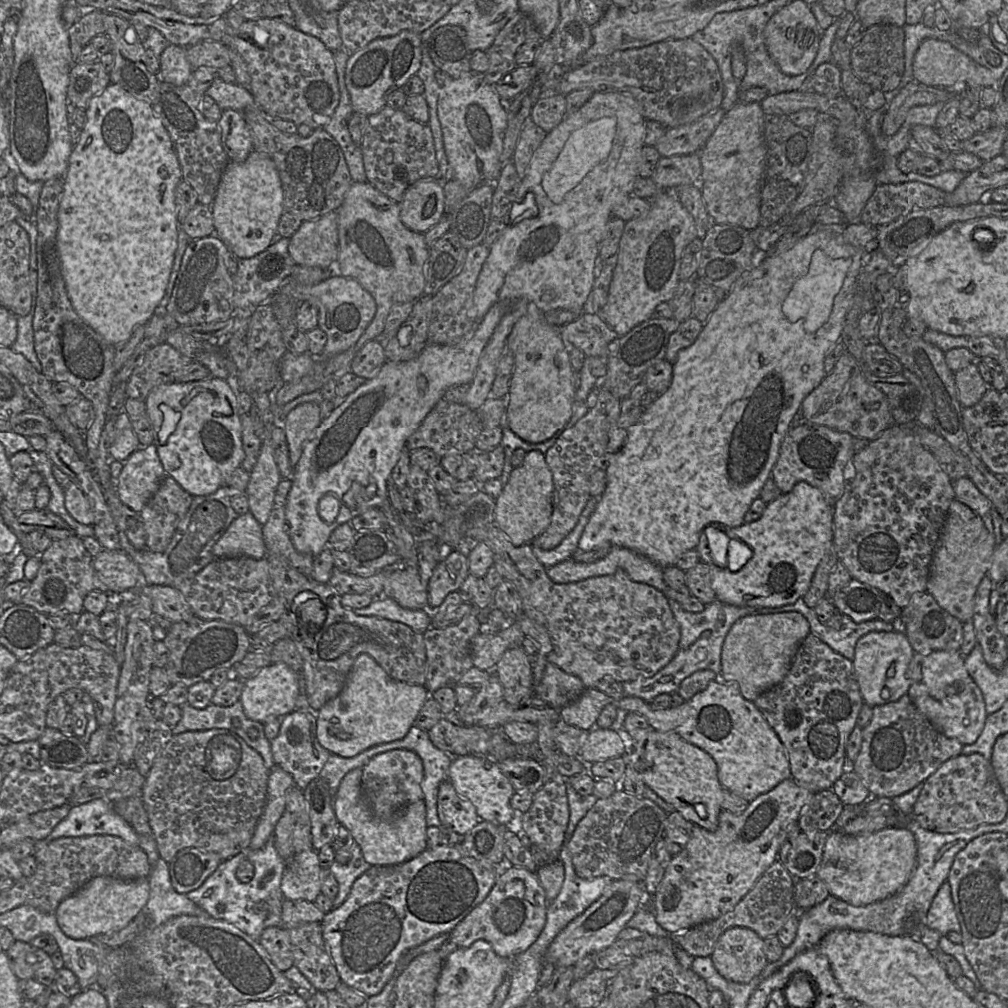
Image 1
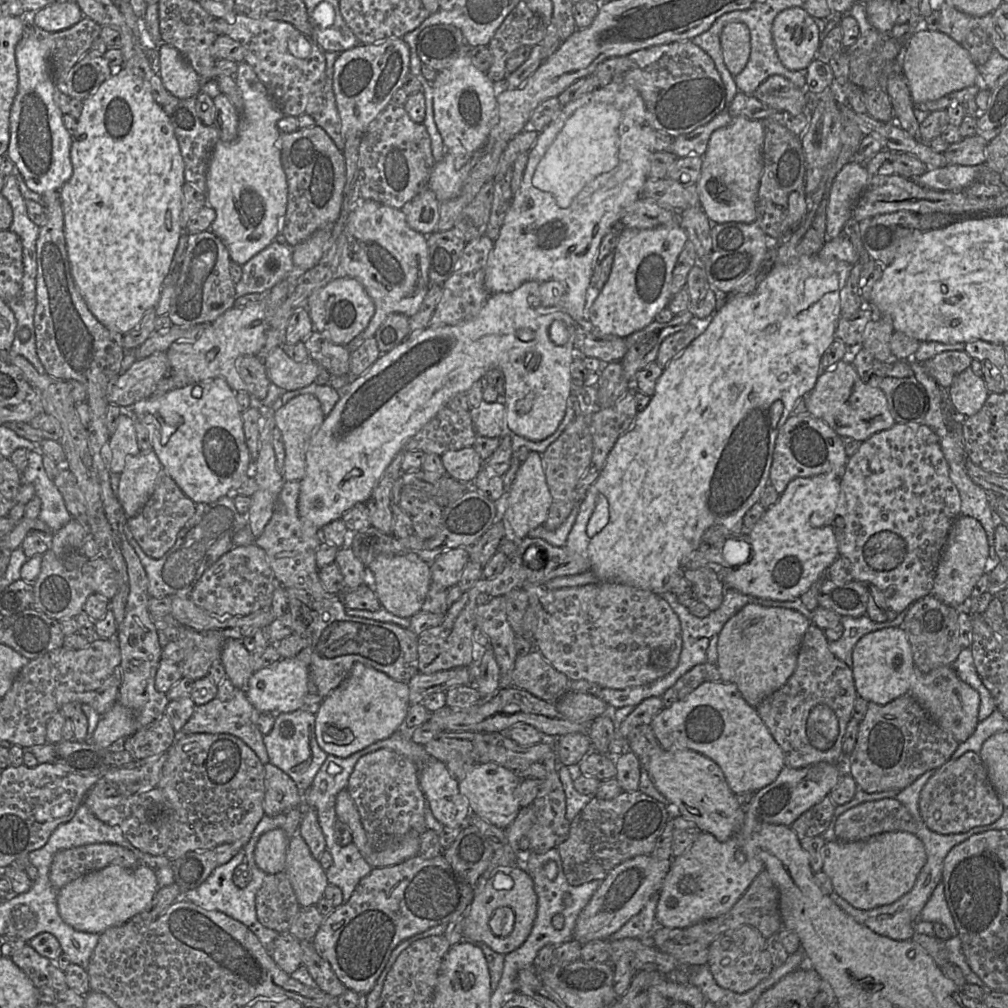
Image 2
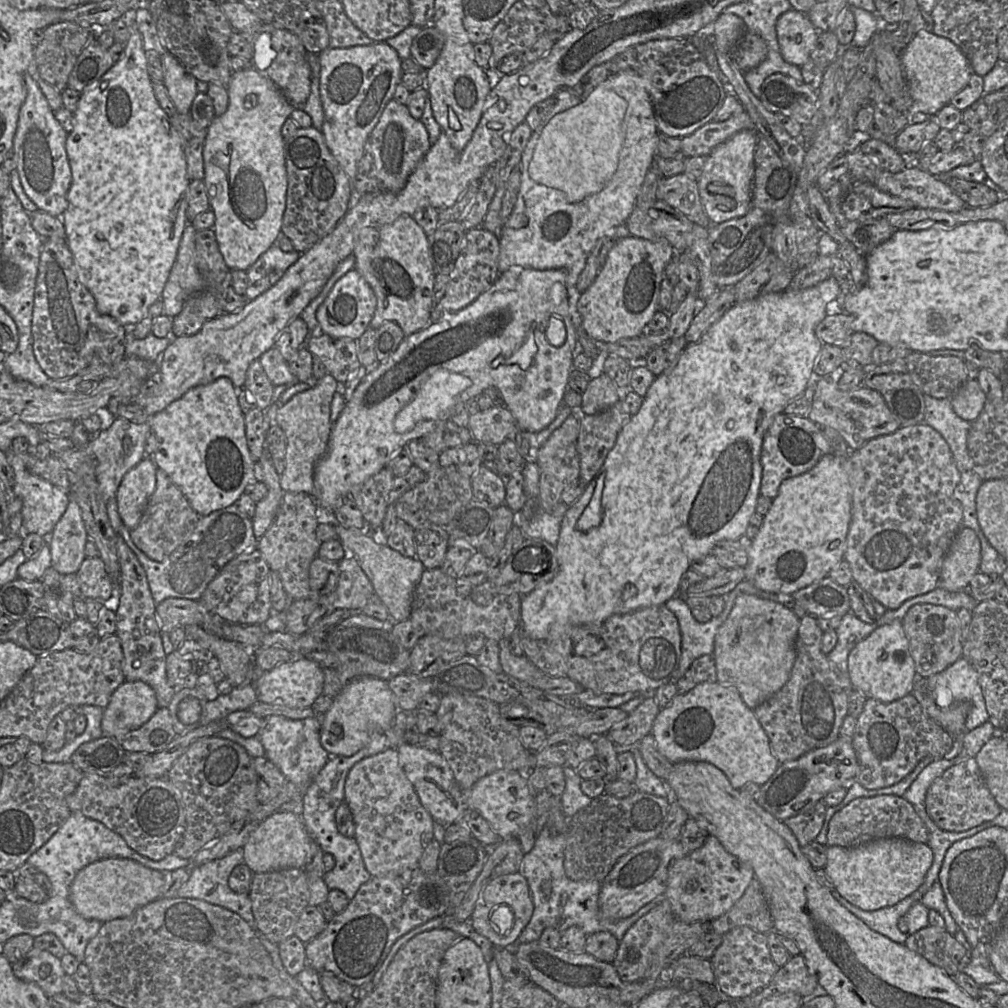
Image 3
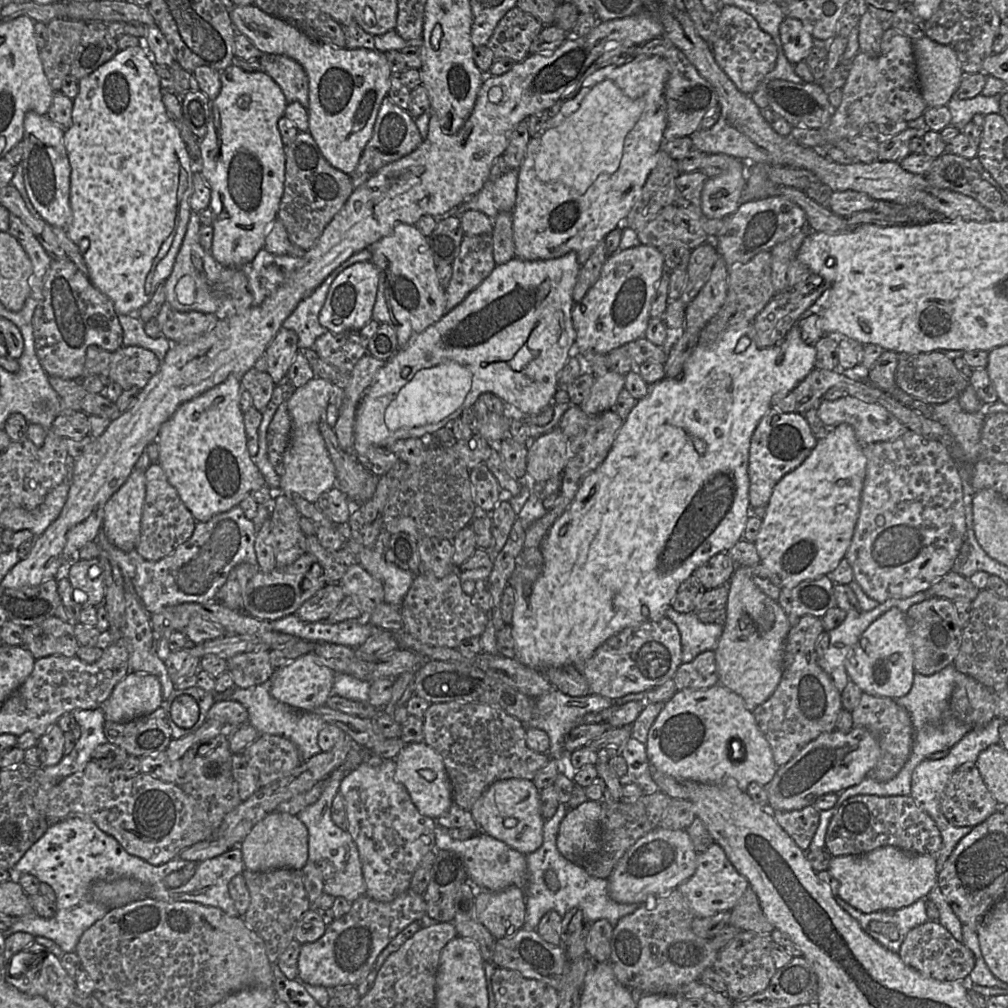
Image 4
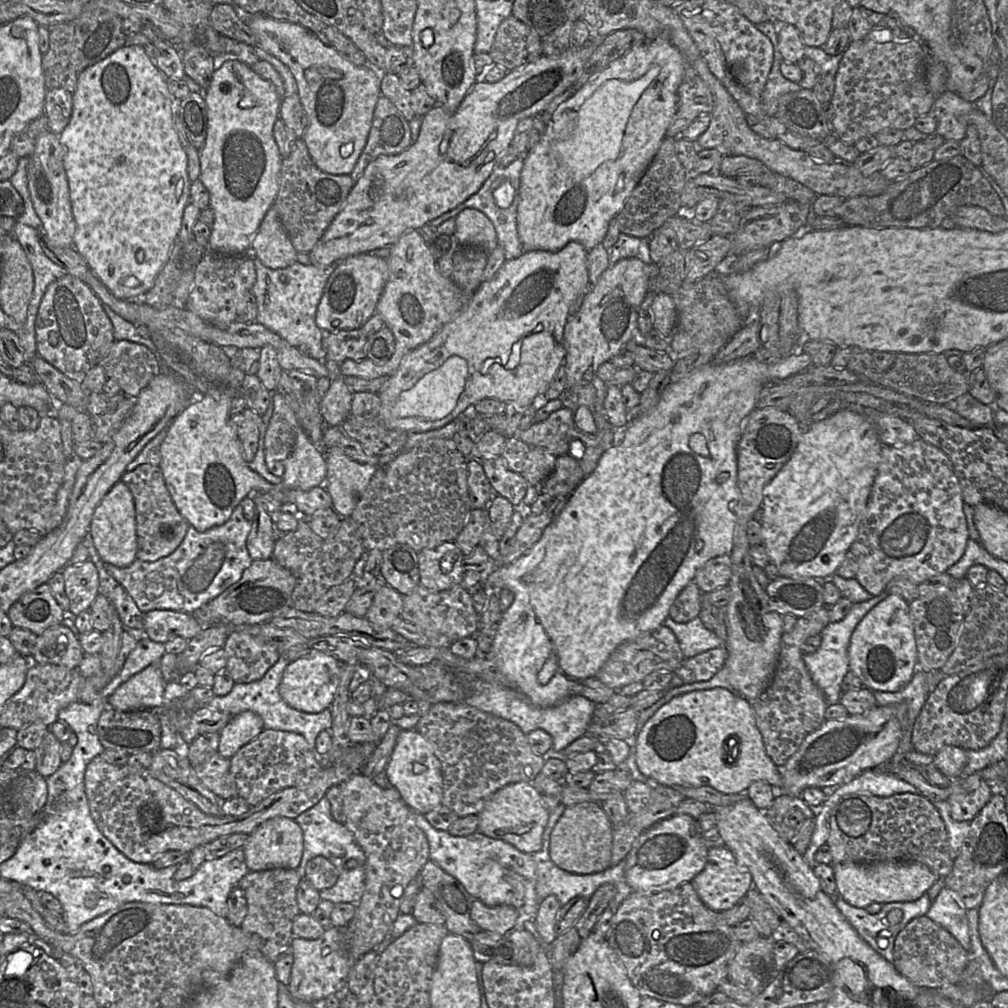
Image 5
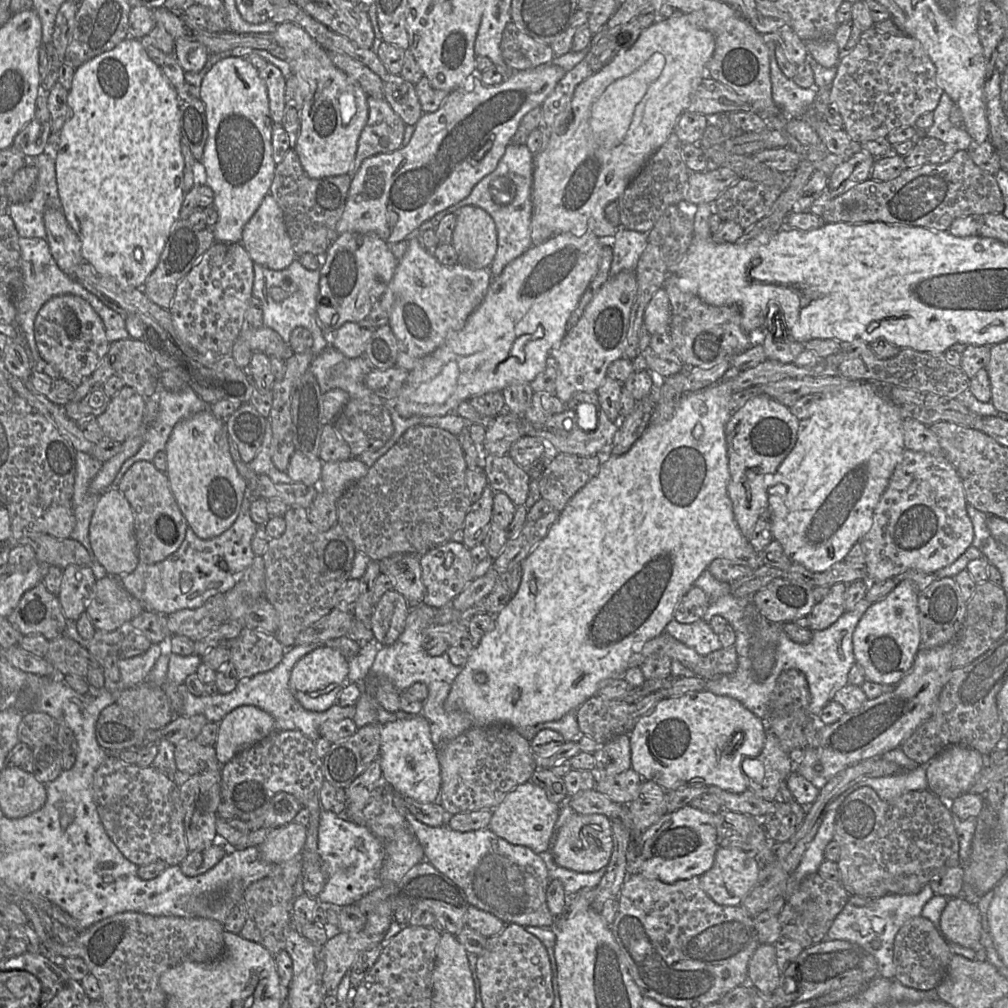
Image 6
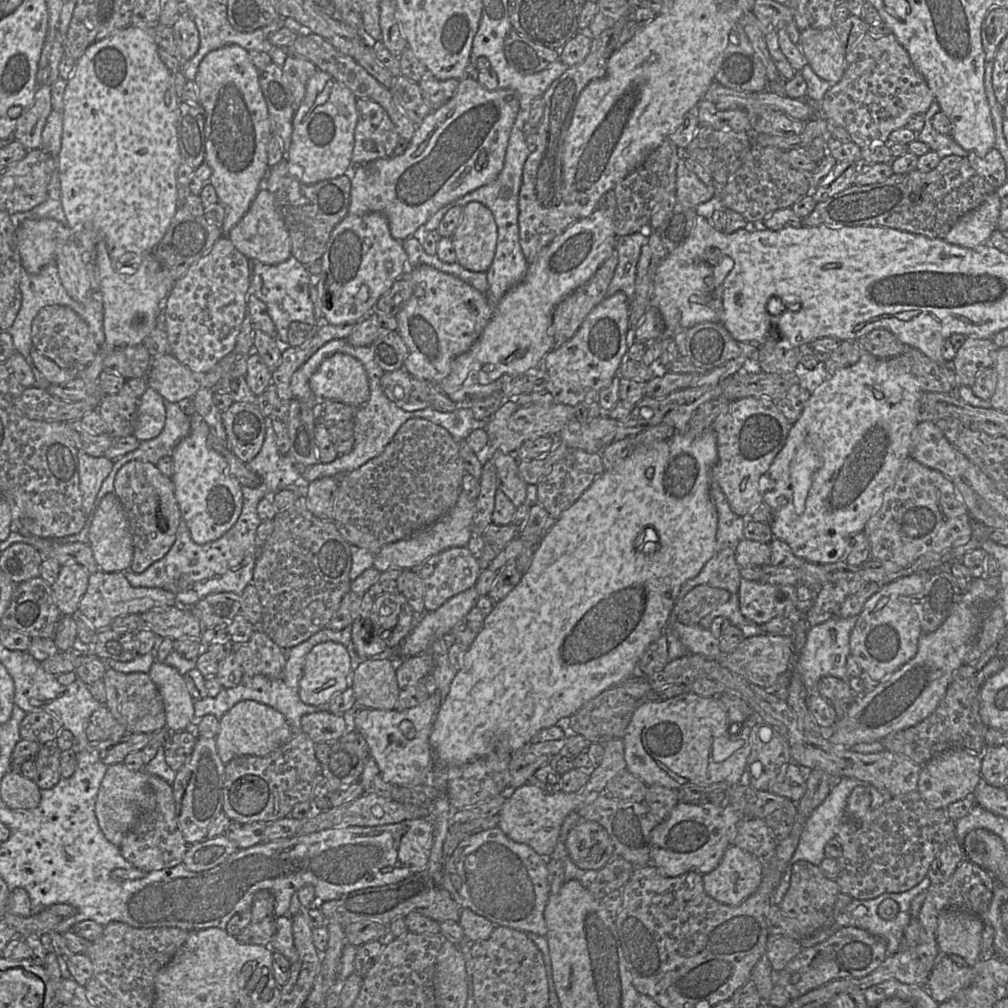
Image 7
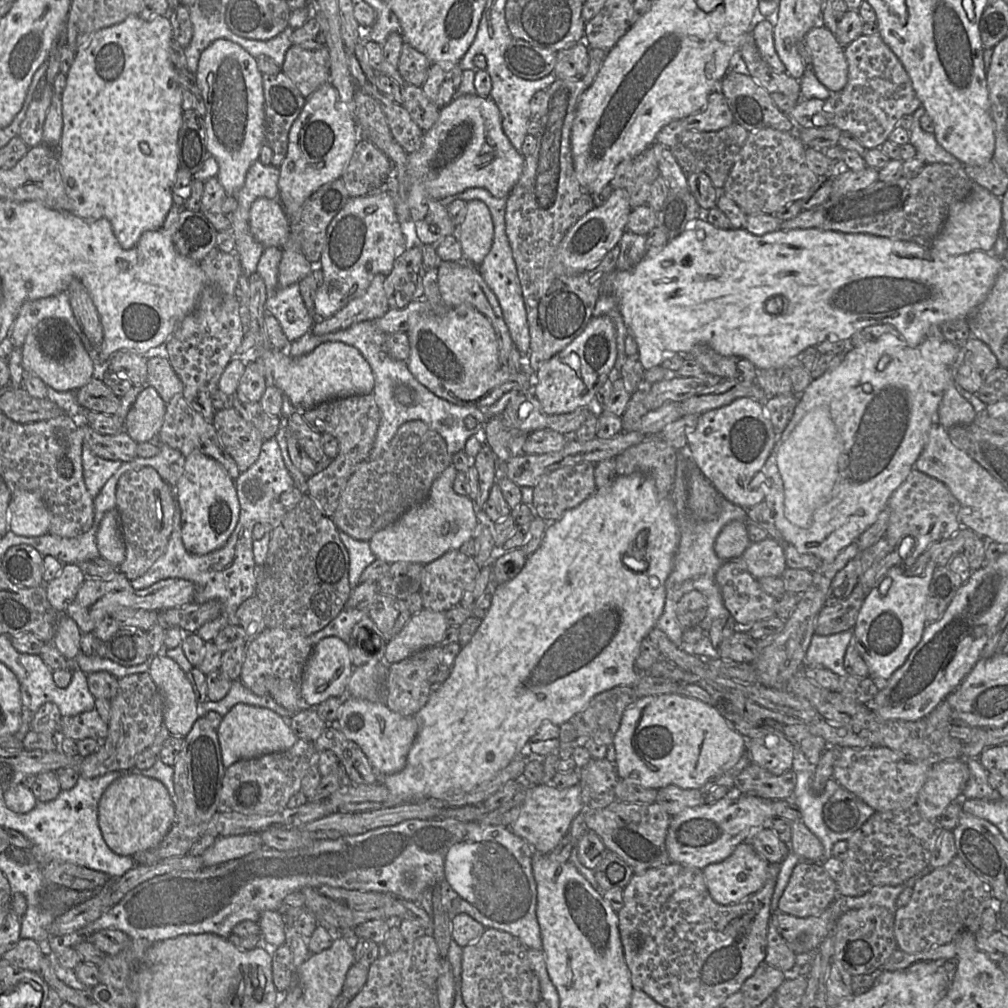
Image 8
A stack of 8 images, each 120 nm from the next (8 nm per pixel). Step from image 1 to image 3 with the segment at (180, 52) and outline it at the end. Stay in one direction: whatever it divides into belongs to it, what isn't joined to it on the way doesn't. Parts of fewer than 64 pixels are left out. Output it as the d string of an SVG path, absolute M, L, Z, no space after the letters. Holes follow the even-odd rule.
M170 52L161 55L164 79L168 95L179 114L190 114L197 95L197 79L190 74Z

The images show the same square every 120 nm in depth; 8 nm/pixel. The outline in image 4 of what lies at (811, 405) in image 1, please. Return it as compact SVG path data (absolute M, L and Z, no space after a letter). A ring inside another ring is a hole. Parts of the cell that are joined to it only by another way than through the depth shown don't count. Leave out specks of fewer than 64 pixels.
M850 395L840 397L834 401L822 399L817 407L817 415L829 428L834 428L841 423L851 425L854 429L856 439L861 446L867 446L876 442L892 441L909 430L880 404L867 403Z

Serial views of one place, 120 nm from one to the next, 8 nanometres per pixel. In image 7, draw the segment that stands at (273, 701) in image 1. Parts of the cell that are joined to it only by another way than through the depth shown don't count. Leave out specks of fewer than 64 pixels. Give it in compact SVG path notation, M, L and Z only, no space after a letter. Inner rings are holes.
M327 641L314 646L306 657L303 675L299 681L300 699L311 706L326 706L337 694L350 687L352 658L347 647Z

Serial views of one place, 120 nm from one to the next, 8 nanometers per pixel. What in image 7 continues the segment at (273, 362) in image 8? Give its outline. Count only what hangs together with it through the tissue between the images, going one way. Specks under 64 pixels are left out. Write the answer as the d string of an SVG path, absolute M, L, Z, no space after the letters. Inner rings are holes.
M335 353L325 359L309 383L318 400L329 399L361 407L370 398L368 375L363 364L345 353Z

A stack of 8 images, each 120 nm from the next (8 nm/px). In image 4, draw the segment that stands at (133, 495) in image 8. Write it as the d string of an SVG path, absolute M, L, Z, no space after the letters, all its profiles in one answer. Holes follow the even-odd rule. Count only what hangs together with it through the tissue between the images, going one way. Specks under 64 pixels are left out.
M158 463L145 470L146 495L143 504L140 539L136 551L148 561L158 561L171 554L193 534L196 520L179 497L176 489L168 482Z

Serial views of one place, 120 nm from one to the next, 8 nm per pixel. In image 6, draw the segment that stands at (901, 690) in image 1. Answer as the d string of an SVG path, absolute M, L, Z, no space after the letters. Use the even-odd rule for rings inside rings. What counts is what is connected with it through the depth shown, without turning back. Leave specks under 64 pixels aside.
M905 579L883 599L872 603L857 623L852 635L853 652L866 680L896 685L912 667L921 648L918 594L914 583Z

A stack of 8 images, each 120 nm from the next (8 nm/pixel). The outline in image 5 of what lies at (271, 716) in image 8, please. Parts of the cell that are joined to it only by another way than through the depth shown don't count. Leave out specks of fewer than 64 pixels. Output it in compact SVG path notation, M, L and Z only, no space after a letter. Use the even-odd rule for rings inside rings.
M244 711L233 716L219 732L218 753L230 759L241 747L258 737L264 729L262 718L253 711Z

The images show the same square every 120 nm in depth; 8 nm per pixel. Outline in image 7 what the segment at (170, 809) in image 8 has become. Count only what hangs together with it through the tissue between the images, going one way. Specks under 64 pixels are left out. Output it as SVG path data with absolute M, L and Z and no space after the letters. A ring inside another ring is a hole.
M123 763L108 766L100 786L95 813L106 839L120 848L123 838L133 828L146 809L154 807L154 795L149 785L149 775L143 771L132 771Z

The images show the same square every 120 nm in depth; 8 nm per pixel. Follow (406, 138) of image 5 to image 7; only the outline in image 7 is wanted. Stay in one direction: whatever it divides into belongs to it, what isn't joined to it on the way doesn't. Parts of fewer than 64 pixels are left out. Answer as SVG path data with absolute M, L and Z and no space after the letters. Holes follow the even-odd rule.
M357 98L356 106L358 123L355 130L352 165L349 173L345 174L351 180L358 165L392 156L400 140L389 115L377 102Z

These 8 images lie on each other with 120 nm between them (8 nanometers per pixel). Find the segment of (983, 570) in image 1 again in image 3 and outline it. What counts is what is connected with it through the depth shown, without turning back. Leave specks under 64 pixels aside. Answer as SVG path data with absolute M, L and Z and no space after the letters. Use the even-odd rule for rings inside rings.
M962 527L954 537L944 559L938 586L950 592L968 590L974 575L979 572L981 543L974 530Z

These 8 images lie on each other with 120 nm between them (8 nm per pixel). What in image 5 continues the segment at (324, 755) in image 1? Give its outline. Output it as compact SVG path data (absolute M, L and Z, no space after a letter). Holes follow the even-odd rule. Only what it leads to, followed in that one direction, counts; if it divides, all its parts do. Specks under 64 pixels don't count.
M280 657L261 679L251 683L235 683L227 695L214 695L204 707L219 710L230 716L235 716L244 711L253 711L262 718L265 729L298 733L306 739L309 746L315 751L318 734L323 730L331 730L331 709L329 707L319 713L307 713L290 707L282 699L279 693L279 685L289 662L291 661Z

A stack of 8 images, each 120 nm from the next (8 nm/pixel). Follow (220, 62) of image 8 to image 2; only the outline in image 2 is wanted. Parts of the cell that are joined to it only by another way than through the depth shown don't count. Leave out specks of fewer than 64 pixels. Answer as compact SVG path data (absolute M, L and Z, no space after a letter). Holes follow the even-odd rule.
M240 62L234 78L243 99L238 135L232 142L219 140L214 146L206 175L206 197L207 205L216 213L210 231L224 243L230 259L242 266L269 246L280 233L281 222L287 210L288 185L281 162L279 141L281 132L277 127L277 122L284 117L284 114L275 105L266 87L249 64Z

